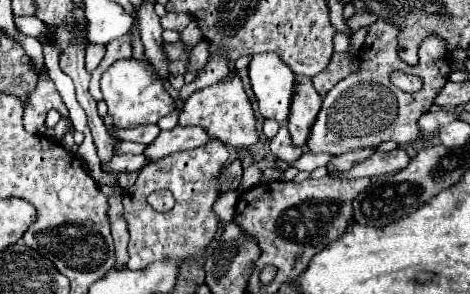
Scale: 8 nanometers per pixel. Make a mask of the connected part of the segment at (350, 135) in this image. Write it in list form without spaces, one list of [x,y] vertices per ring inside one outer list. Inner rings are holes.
[[[377,19],[365,37],[365,43],[359,53],[359,71],[339,81],[323,99],[323,107],[315,125],[311,127],[311,141],[307,141],[307,149],[313,153],[333,153],[343,155],[353,149],[375,147],[381,141],[395,141],[397,145],[413,145],[419,139],[419,117],[427,113],[437,97],[437,89],[441,89],[449,79],[449,53],[437,37],[429,37],[419,47],[423,57],[419,65],[409,67],[397,55],[397,29],[387,21]],[[403,71],[411,75],[419,75],[423,79],[423,87],[417,93],[407,93],[397,89],[391,83],[391,73]]]

